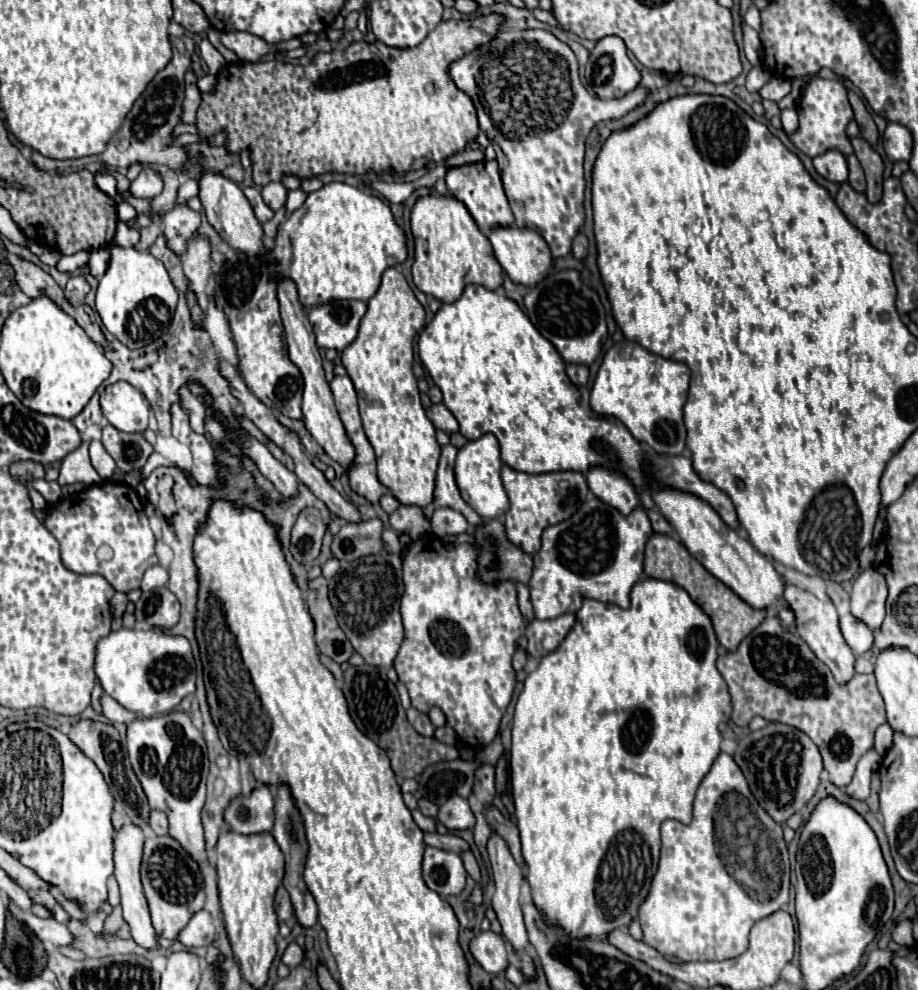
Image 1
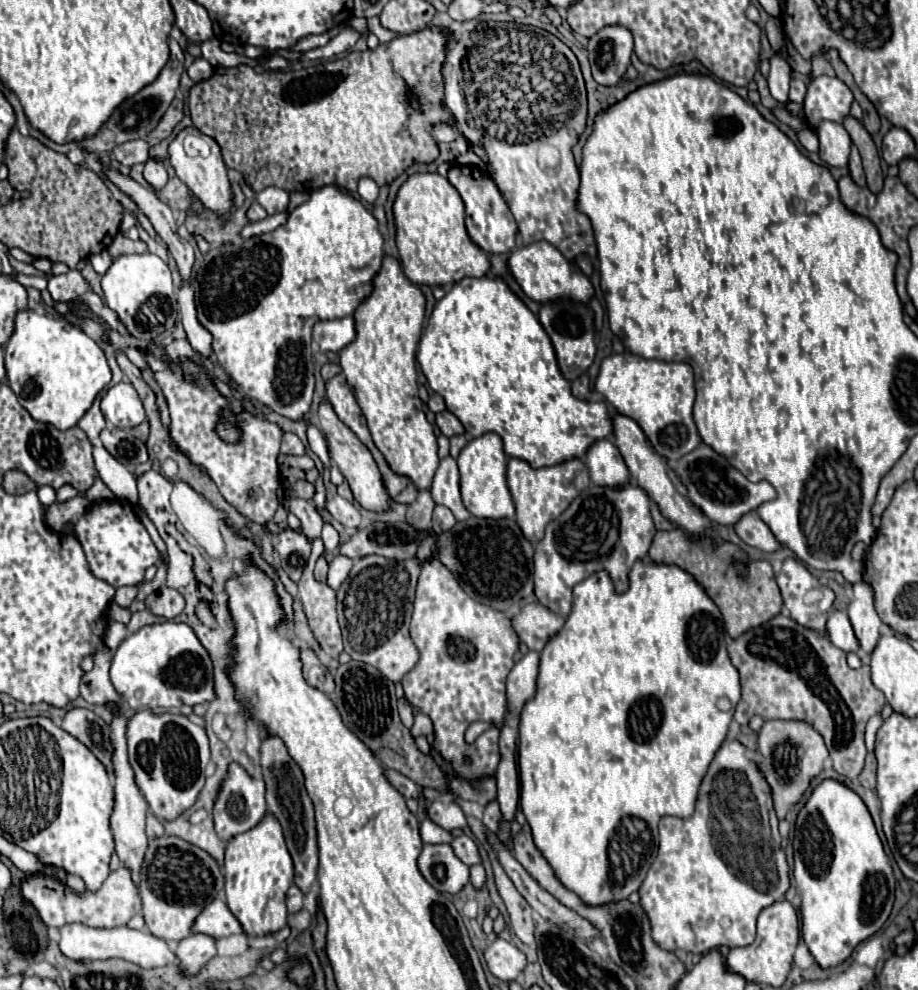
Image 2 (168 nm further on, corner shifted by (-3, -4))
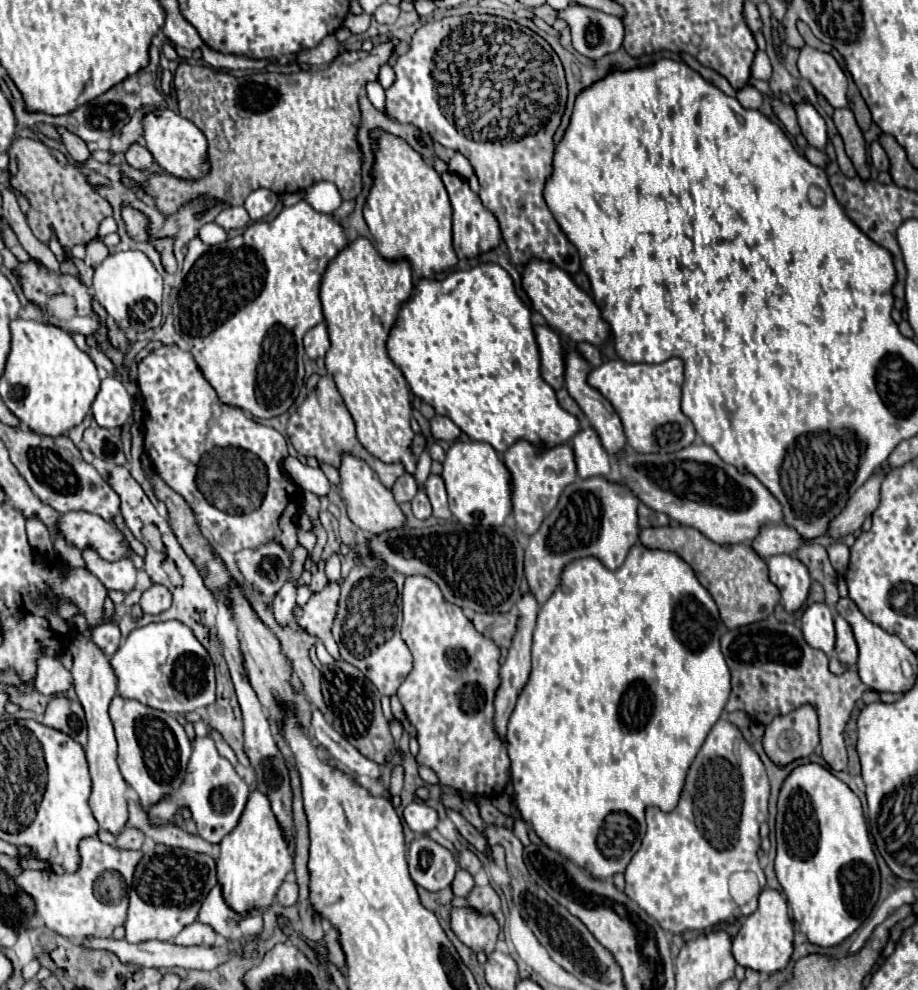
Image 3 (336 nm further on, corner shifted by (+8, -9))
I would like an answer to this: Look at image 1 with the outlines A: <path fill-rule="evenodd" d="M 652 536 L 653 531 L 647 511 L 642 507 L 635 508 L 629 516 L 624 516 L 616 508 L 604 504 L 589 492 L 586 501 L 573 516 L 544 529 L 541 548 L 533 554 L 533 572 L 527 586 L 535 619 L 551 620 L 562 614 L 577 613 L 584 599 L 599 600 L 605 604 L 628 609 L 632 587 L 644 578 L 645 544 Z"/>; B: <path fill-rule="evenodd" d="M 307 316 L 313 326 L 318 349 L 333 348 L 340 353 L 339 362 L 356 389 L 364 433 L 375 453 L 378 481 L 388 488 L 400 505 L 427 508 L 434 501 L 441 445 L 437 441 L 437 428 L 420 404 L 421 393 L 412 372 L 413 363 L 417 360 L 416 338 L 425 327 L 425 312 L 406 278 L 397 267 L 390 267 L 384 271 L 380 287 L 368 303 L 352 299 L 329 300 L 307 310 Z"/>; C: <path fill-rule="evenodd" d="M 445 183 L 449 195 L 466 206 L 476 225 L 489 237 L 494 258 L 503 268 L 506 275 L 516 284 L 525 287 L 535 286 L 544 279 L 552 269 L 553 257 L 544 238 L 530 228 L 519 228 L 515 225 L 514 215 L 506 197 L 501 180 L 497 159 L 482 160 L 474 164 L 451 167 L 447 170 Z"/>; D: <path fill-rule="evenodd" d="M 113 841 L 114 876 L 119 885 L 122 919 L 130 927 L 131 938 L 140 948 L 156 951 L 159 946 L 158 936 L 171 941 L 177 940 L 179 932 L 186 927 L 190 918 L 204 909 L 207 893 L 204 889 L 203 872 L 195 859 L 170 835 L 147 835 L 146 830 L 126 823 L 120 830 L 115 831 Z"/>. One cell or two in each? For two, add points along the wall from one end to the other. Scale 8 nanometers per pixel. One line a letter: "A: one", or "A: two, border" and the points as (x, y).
A: one
B: two, border (367, 303), (366, 310), (359, 322), (356, 336), (340, 353)
C: two, border (514, 225), (496, 225), (488, 235)
D: two, border (146, 834), (140, 861), (140, 882), (147, 902), (151, 924), (159, 935)

